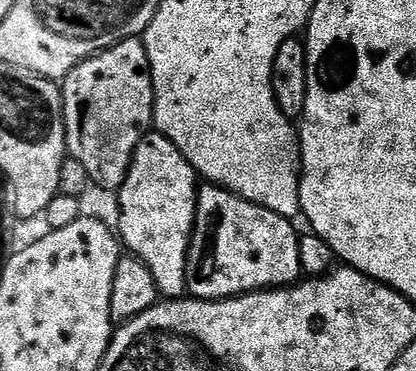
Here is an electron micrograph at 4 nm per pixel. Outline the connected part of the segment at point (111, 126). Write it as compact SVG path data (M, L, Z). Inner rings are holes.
M143 39L123 40L83 60L78 67L62 81L64 97L64 129L66 130L67 155L82 162L86 174L90 174L93 185L116 192L126 182L126 174L132 165L134 150L147 132L153 131L154 86L150 74L150 62Z

